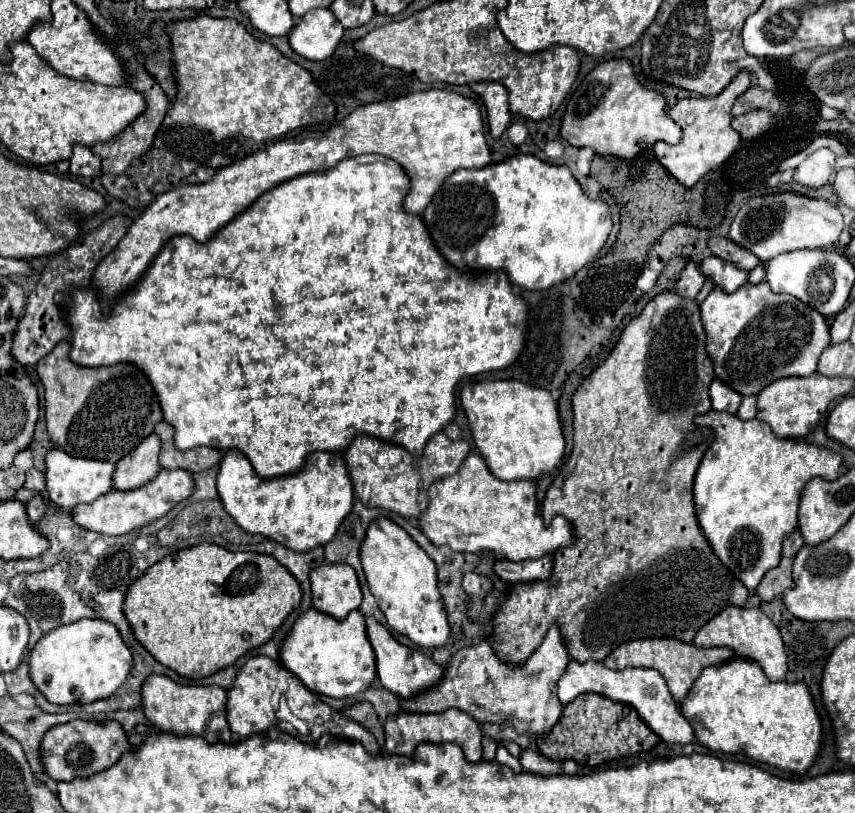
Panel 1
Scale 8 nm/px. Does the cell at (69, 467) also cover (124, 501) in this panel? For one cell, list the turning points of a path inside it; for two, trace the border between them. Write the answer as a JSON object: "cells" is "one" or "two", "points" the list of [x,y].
{"cells":"two","points":[[70,514],[72,508],[77,507],[78,504],[91,504],[100,496],[110,493],[113,489]]}

